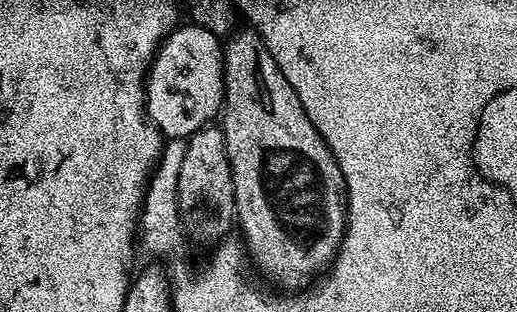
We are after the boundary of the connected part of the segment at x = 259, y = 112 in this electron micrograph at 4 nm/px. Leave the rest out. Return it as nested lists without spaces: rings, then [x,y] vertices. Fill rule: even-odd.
[[[249,27],[241,29],[239,28],[224,45],[222,62],[226,65],[226,95],[224,108],[220,114],[220,128],[226,140],[228,159],[232,167],[232,183],[236,187],[236,225],[239,230],[242,228],[243,235],[241,234],[241,236],[244,238],[244,248],[249,260],[253,264],[254,261],[258,264],[259,271],[268,280],[283,285],[286,288],[283,290],[298,291],[309,286],[319,275],[325,274],[334,264],[334,258],[338,256],[338,248],[341,247],[342,237],[346,234],[346,184],[344,183],[344,175],[340,171],[328,143],[320,135],[320,131],[316,131],[312,119],[308,119],[296,91],[292,91],[292,83],[288,83],[284,71],[280,71],[280,67],[276,67],[276,59],[272,59],[268,47],[262,41],[262,36]]]

